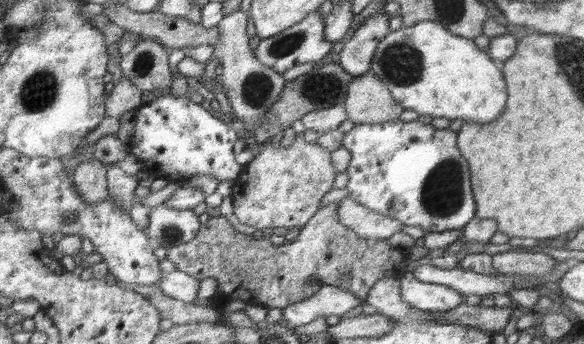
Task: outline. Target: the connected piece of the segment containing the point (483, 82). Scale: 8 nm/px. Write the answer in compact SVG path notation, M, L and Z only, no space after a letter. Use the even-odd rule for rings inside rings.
M421 21L411 27L401 27L381 40L372 58L372 74L387 86L392 98L404 109L429 115L432 118L447 118L463 123L489 124L501 116L507 102L507 86L499 68L492 58L481 52L471 40L459 38L456 33L437 22Z

